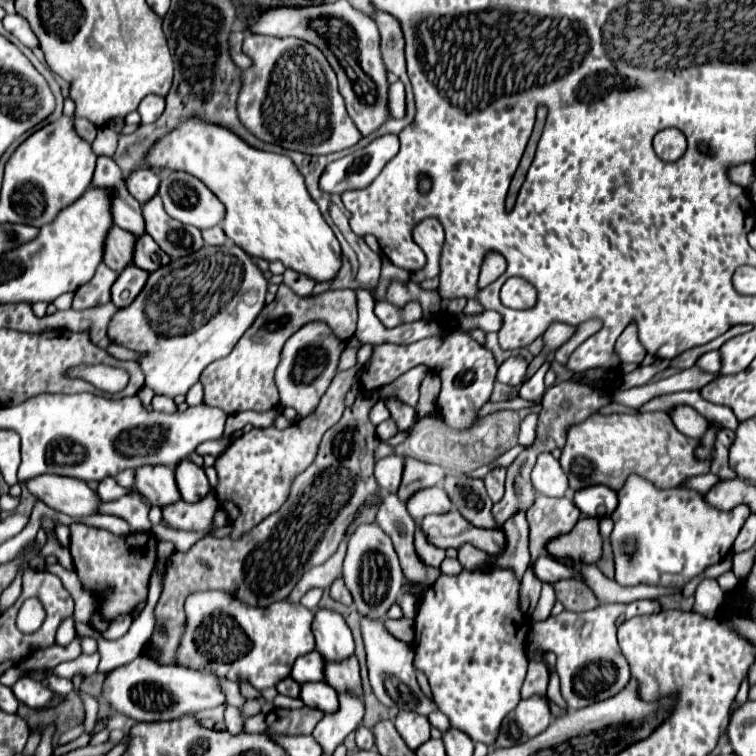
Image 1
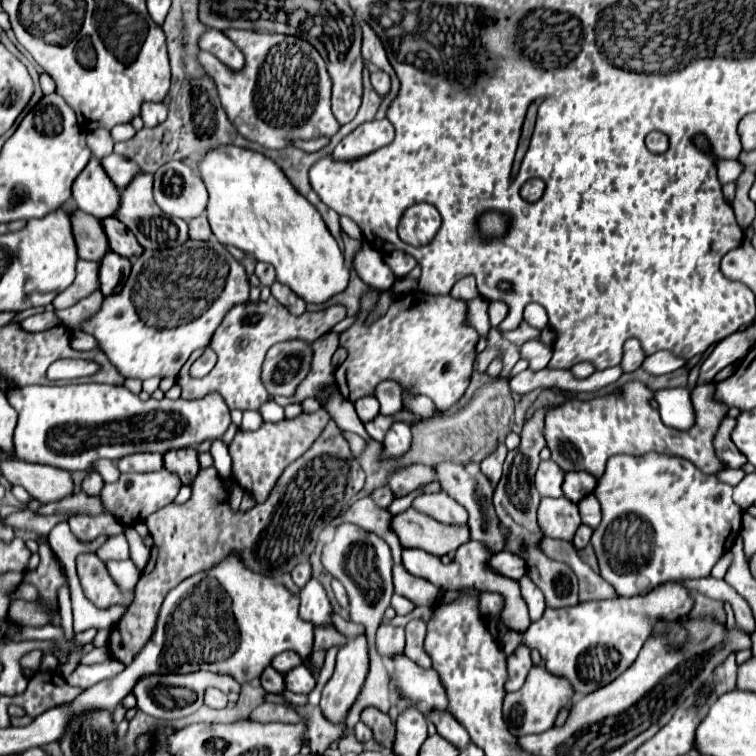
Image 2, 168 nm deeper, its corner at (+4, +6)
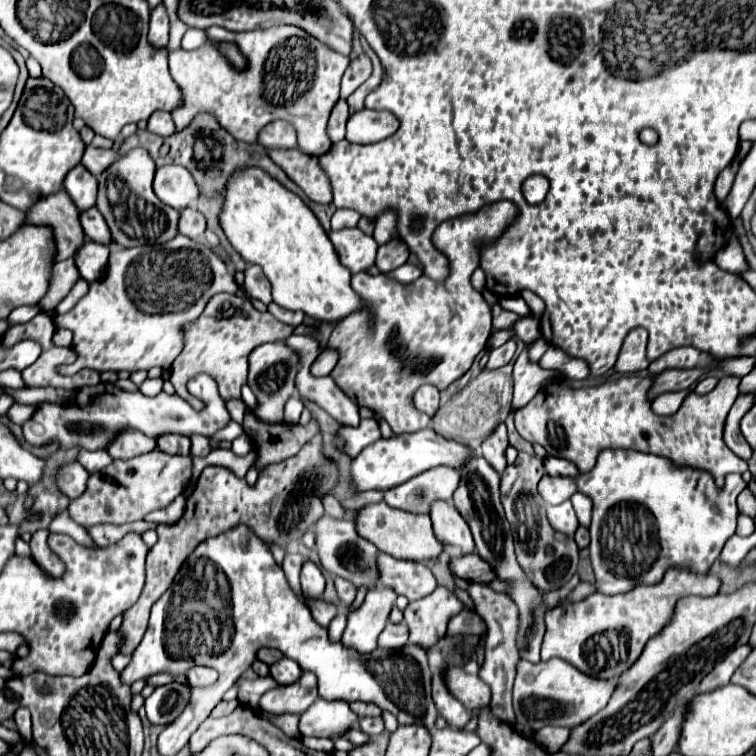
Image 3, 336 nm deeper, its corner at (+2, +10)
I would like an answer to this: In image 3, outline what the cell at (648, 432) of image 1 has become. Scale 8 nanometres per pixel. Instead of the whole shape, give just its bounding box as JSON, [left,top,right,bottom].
[516,376,748,480]

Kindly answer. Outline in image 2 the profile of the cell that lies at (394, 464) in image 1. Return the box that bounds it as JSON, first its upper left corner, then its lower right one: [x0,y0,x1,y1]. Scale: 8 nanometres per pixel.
[388,464,436,498]

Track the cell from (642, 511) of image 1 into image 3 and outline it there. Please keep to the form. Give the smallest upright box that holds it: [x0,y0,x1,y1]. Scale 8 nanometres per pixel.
[578,450,748,594]

